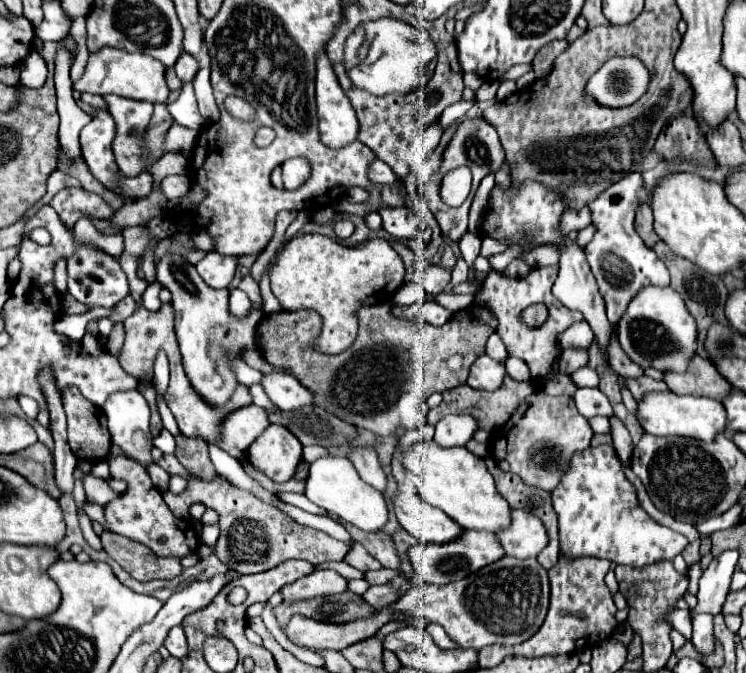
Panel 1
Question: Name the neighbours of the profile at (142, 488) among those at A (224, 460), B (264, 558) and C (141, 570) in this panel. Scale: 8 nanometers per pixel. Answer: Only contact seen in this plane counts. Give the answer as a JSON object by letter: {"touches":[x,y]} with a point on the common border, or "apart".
{"A":"apart","B":{"touches":[170,509]},"C":{"touches":[142,543]}}

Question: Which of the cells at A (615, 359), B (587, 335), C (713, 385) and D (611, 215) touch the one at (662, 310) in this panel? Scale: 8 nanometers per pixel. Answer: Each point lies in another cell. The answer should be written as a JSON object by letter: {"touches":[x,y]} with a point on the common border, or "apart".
{"A":{"touches":[626,354]},"B":"apart","C":{"touches":[685,369]},"D":{"touches":[635,294]}}

